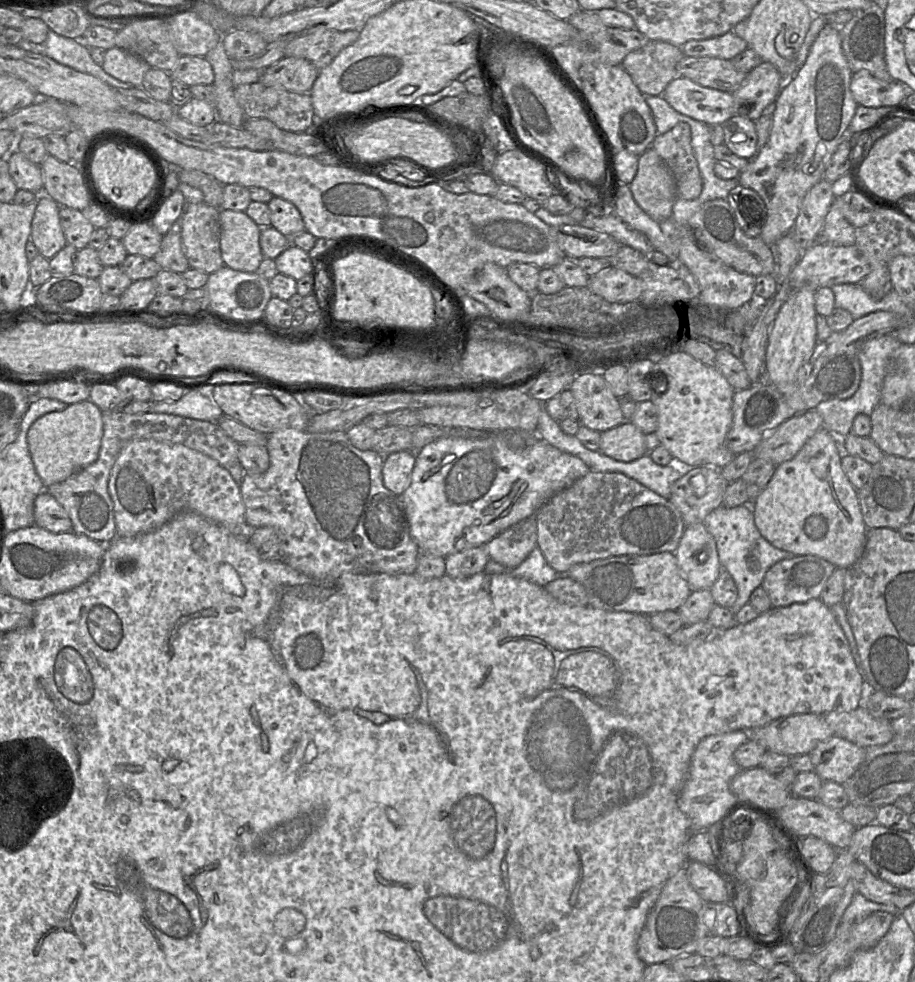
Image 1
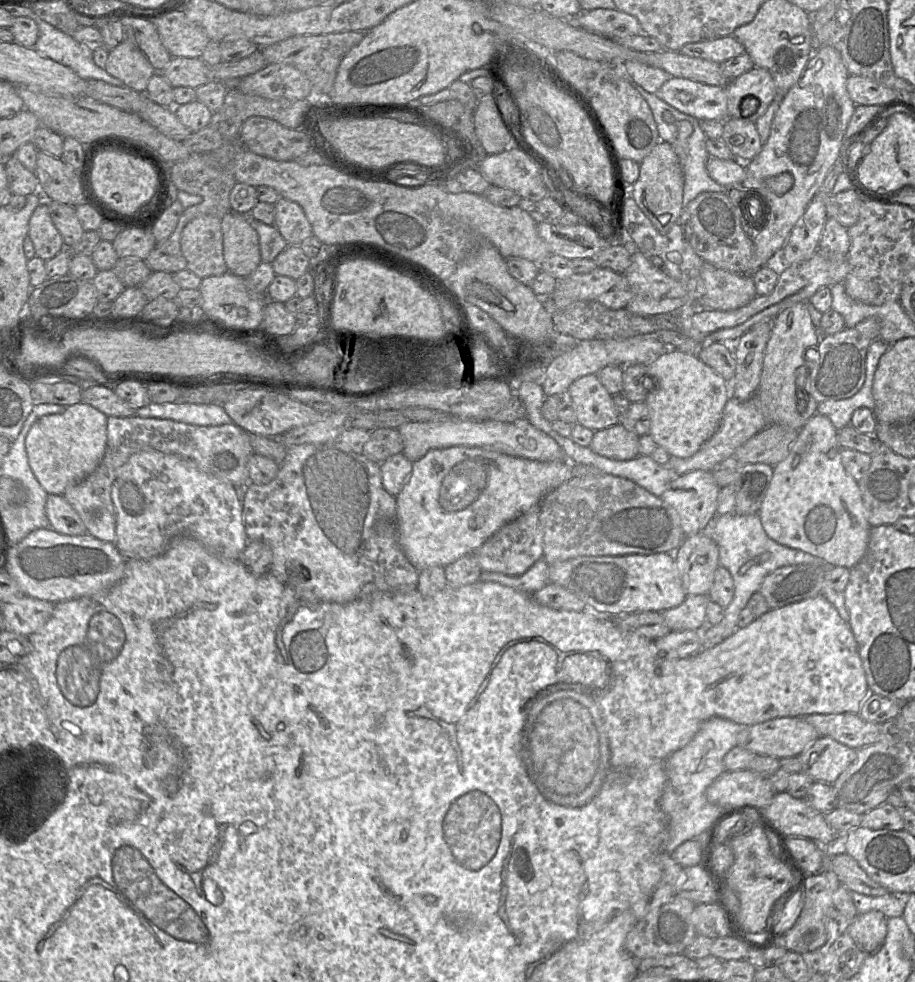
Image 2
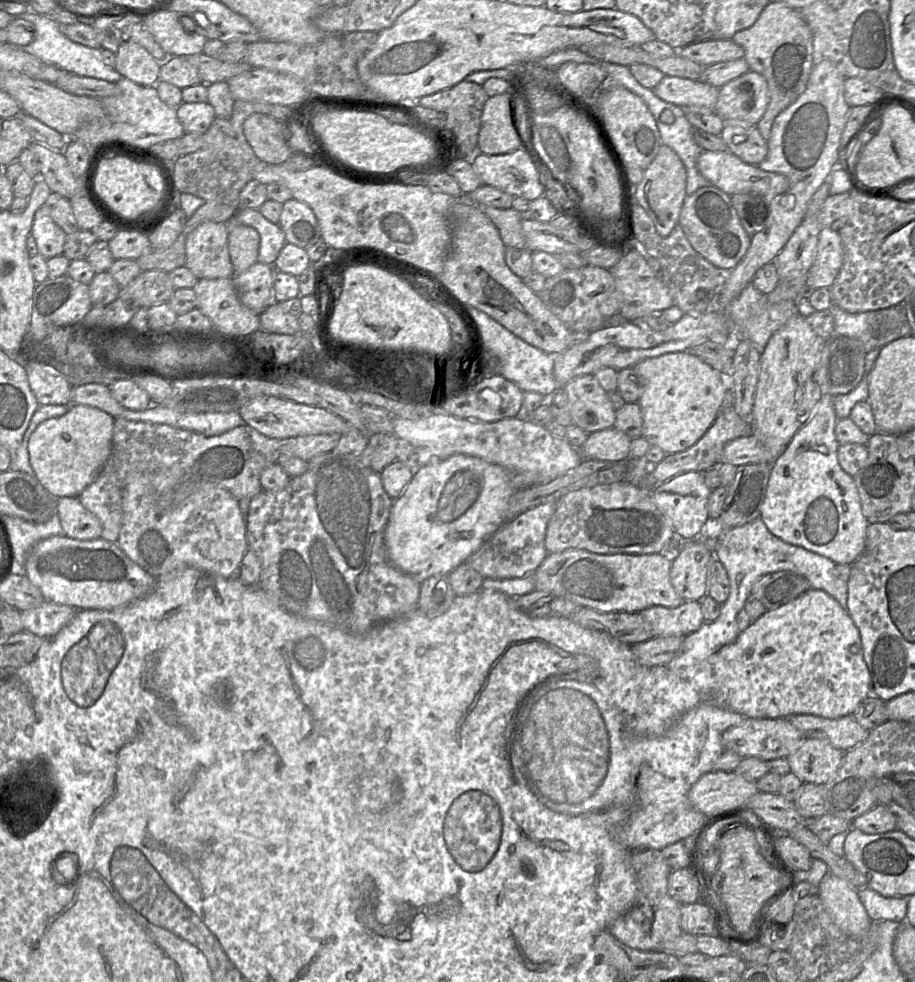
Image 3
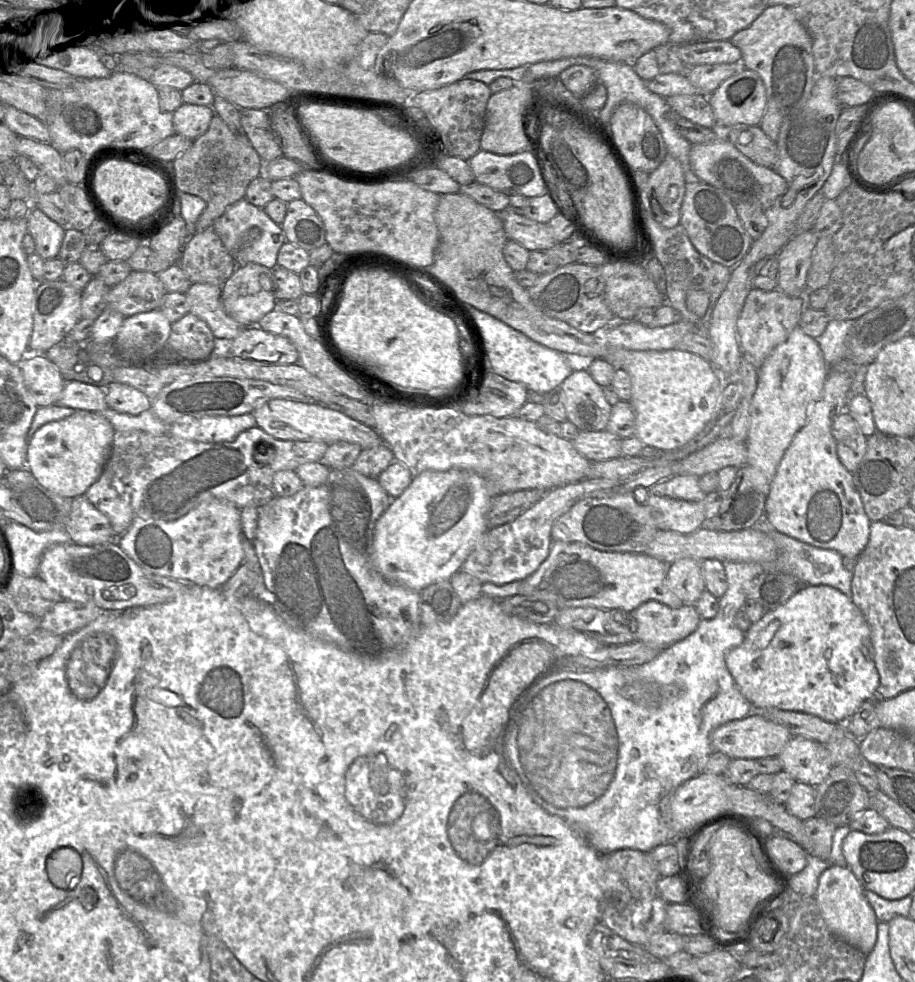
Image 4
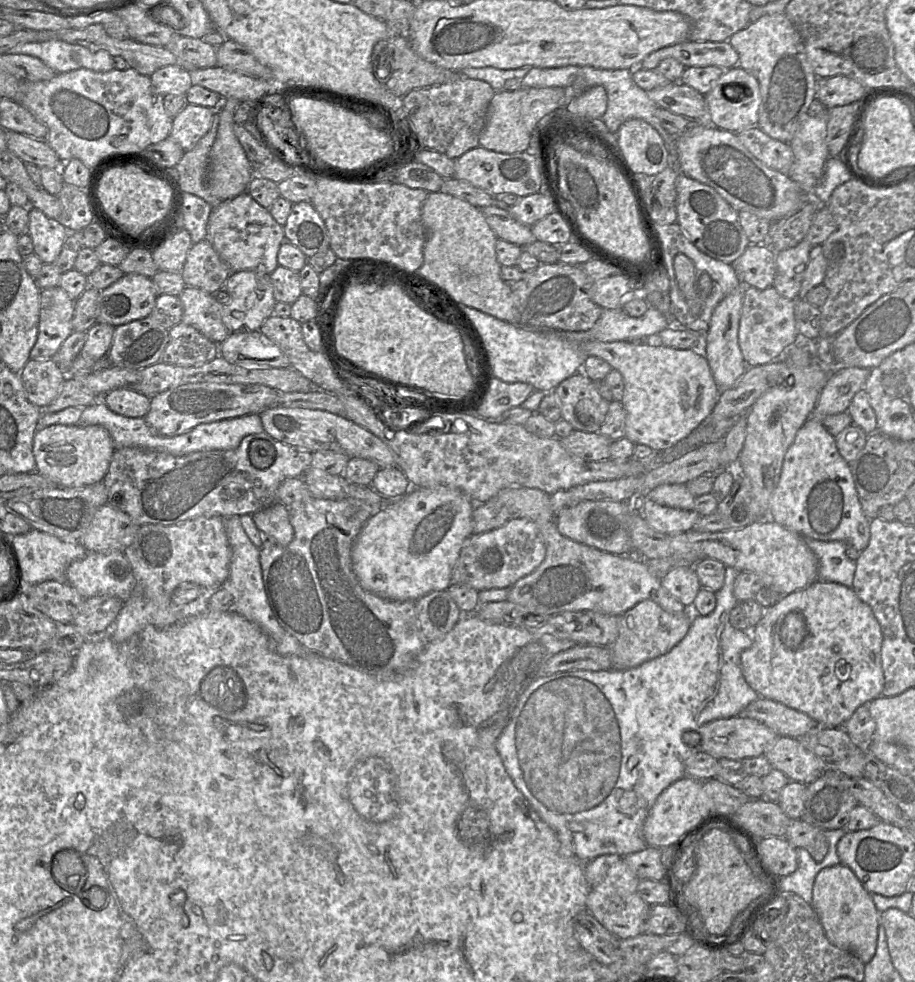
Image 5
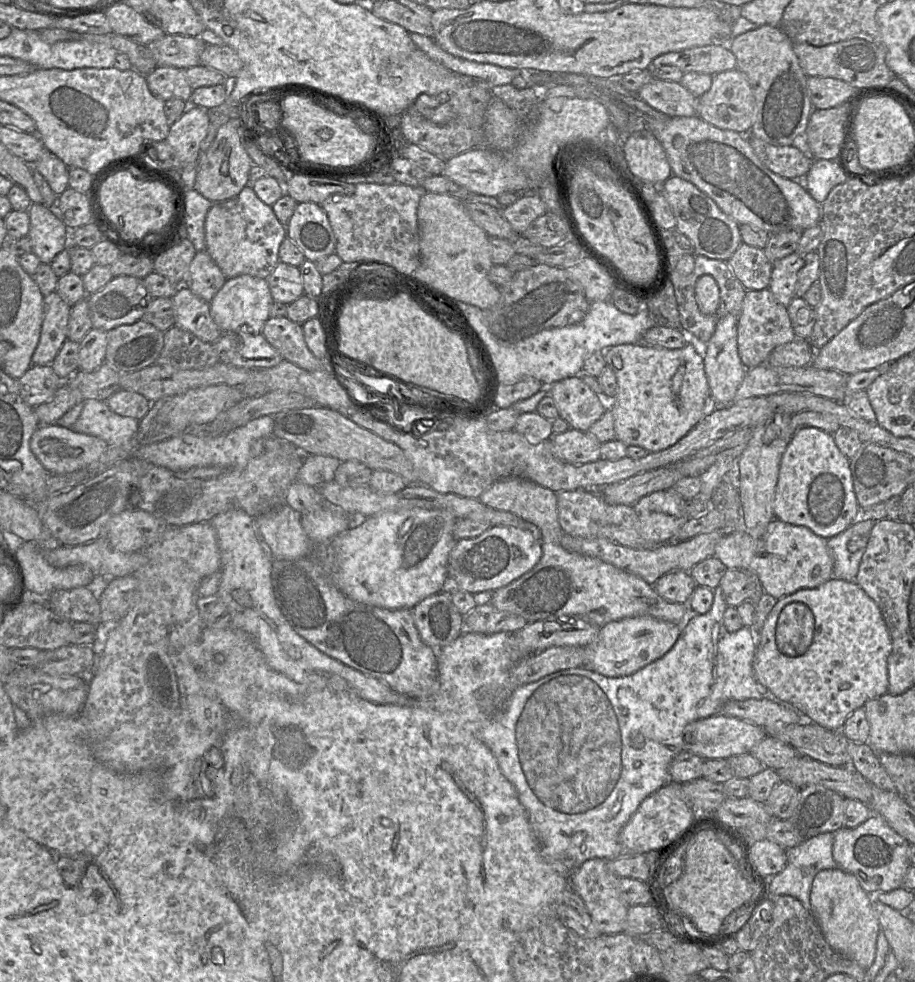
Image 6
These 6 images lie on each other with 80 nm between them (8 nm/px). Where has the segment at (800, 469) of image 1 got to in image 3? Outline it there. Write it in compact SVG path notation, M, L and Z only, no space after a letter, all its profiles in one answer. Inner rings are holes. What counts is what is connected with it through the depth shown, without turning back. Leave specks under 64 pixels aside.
M822 394L810 419L792 437L784 451L773 461L761 506L760 518L771 534L786 543L824 556L835 564L853 564L866 547L868 521L862 513L853 477L838 462L839 443L835 436L837 417L833 397Z

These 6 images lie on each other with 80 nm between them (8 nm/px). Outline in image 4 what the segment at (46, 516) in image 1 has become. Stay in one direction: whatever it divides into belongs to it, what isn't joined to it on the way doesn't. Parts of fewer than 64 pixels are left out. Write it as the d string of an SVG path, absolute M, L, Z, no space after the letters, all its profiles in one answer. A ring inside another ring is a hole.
M84 495L73 498L65 530L73 543L93 546L117 541L108 517Z

